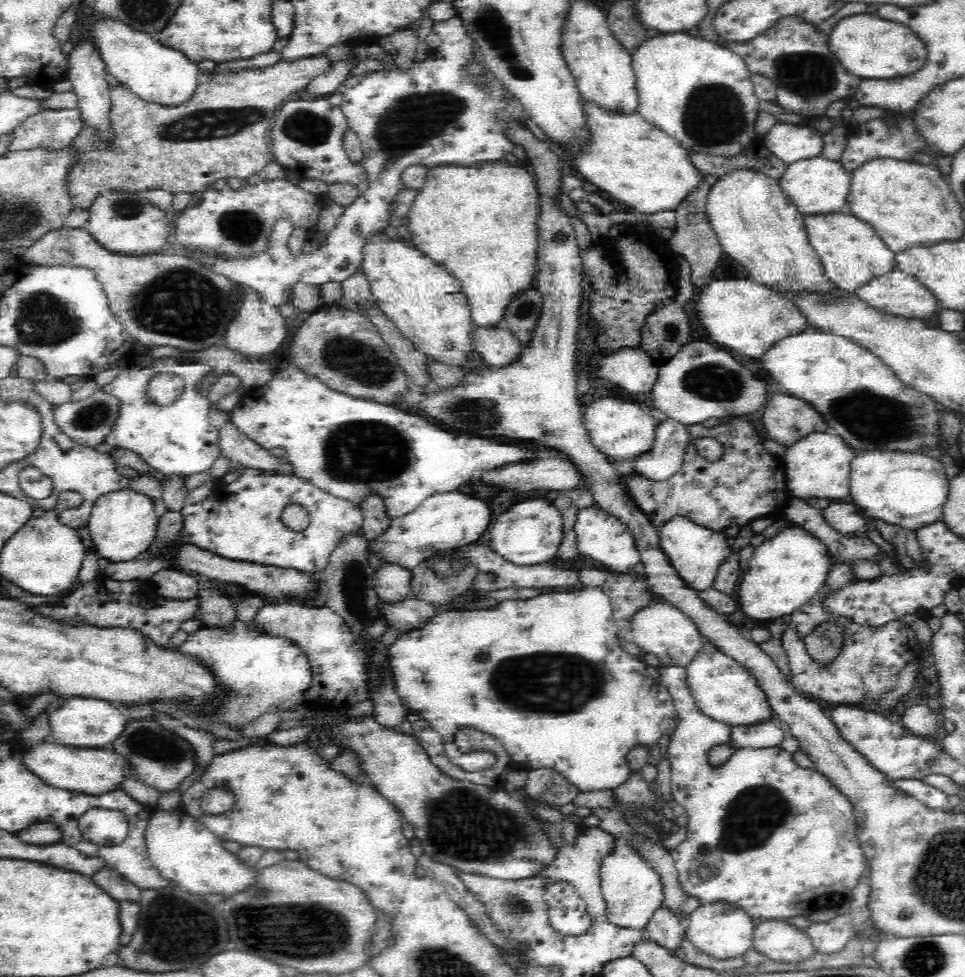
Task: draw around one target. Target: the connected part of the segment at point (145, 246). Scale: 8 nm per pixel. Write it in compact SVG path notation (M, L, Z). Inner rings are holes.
M104 189L93 199L90 208L87 210L89 219L85 229L110 251L118 251L125 255L143 255L154 253L156 250L164 250L168 226L164 212L142 193L134 193L126 189Z

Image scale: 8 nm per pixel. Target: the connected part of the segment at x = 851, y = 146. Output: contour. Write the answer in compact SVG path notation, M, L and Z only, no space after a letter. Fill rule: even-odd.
M884 117L870 119L866 123L852 124L848 130L848 142L846 148L842 153L840 162L846 171L852 172L854 168L862 166L863 162L875 158L895 158L904 159L906 161L913 160L918 152L922 152L925 148L923 140L919 136L915 136L915 132L910 130L908 122L902 122L902 128L898 130L897 127L888 127Z

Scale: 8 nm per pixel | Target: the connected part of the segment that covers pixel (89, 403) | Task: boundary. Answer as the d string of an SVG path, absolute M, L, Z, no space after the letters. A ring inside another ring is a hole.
M96 389L84 400L55 406L54 421L74 442L94 448L109 437L119 412L118 398Z

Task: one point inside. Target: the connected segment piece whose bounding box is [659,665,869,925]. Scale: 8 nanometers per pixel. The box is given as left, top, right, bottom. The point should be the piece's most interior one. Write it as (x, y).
(776, 840)

